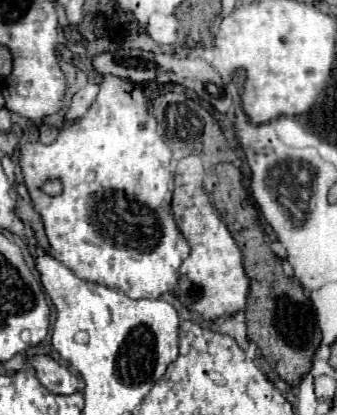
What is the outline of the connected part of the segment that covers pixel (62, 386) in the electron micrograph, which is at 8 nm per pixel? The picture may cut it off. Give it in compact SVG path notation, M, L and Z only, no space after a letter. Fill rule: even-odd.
M37 355L31 357L29 363L37 371L37 377L45 389L57 395L73 395L79 391L79 381L75 375L71 375L69 369L61 367L57 361L53 361L49 355Z

